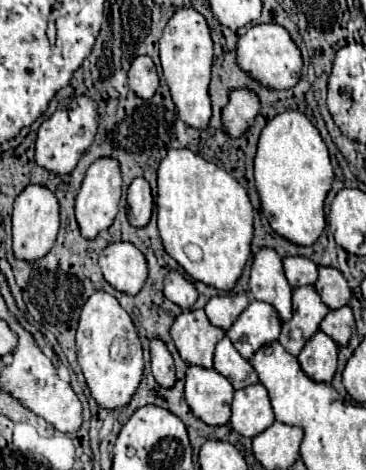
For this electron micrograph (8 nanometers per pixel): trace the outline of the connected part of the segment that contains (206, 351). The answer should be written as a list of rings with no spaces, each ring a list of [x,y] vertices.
[[[187,309],[175,319],[171,335],[189,365],[213,367],[213,351],[217,341],[225,337],[225,331],[211,325],[203,309]]]

